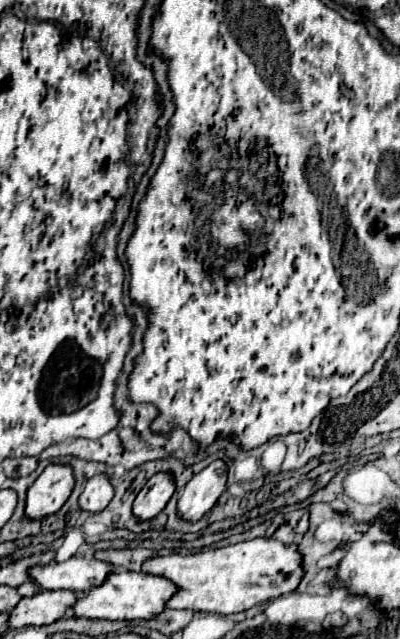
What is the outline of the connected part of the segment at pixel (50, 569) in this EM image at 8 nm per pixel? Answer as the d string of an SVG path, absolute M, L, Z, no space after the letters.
M69 558L65 562L51 562L45 566L31 566L31 580L43 590L73 590L85 592L91 586L99 586L109 572L111 564L103 564L95 558Z

